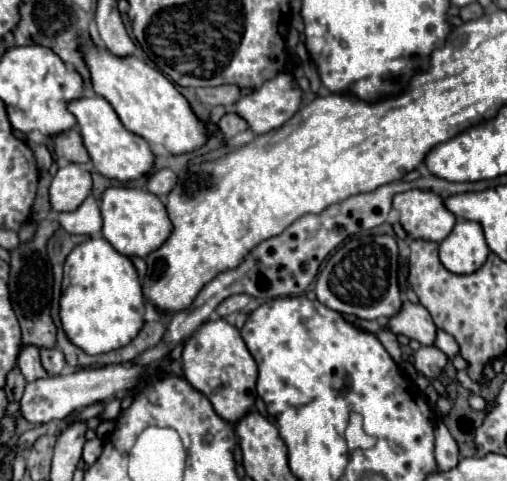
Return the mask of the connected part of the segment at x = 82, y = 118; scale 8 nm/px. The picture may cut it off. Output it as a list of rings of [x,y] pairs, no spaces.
[[[100,96],[76,98],[76,100],[68,102],[68,110],[74,114],[74,118],[78,122],[80,136],[82,136],[82,142],[84,142],[88,154],[90,154],[92,166],[102,176],[120,180],[120,182],[128,182],[128,180],[136,180],[136,178],[144,176],[152,168],[154,154],[150,152],[146,140],[122,126],[120,118],[116,116],[116,112],[108,104],[108,100],[104,100]]]

